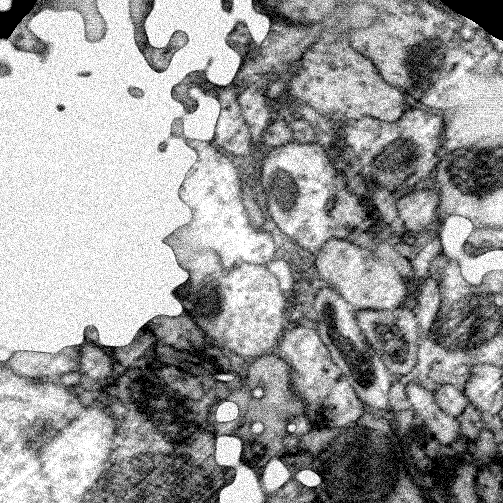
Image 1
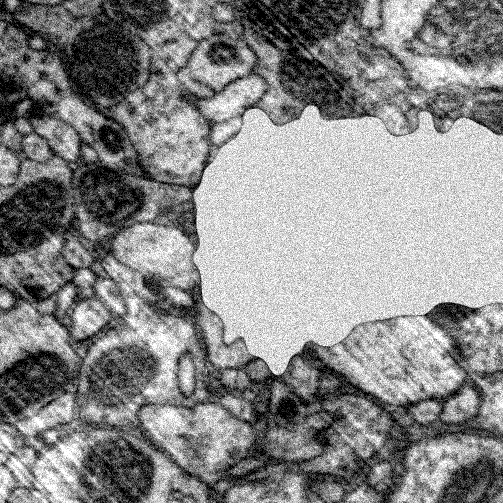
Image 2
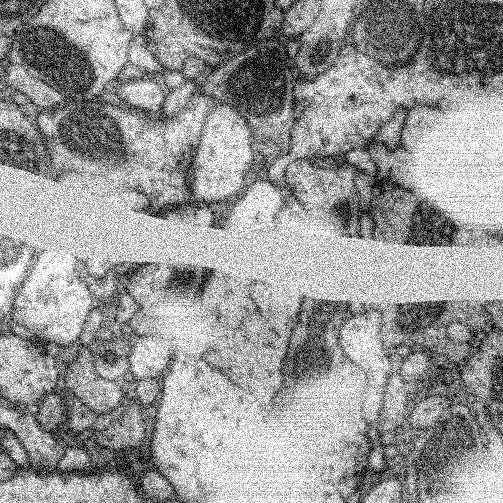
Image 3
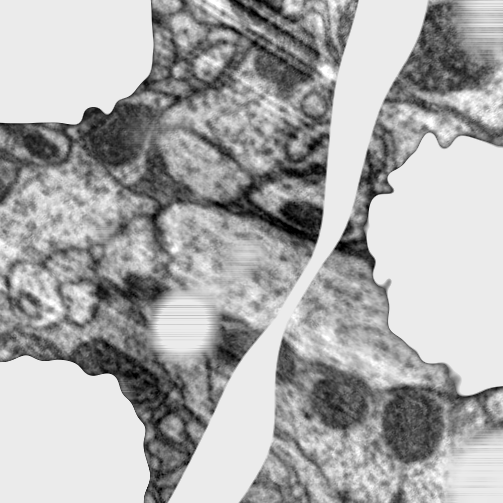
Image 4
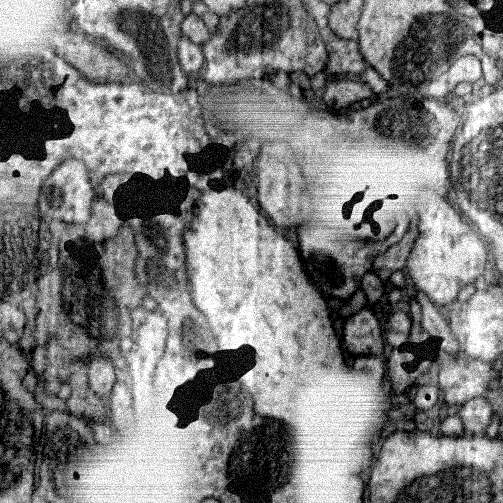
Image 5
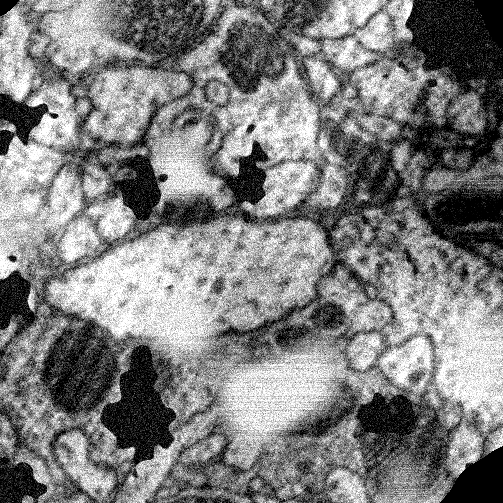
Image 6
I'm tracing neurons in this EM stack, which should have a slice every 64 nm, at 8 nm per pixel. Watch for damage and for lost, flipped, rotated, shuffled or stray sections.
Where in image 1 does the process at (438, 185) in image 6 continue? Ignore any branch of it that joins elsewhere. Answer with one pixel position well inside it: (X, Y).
(445, 429)

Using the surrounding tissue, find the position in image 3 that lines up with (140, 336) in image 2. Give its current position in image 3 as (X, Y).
(140, 151)

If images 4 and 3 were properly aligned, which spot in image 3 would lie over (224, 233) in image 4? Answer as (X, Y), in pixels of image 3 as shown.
(250, 220)

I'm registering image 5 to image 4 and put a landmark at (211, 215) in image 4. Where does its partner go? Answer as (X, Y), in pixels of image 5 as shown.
(256, 221)

